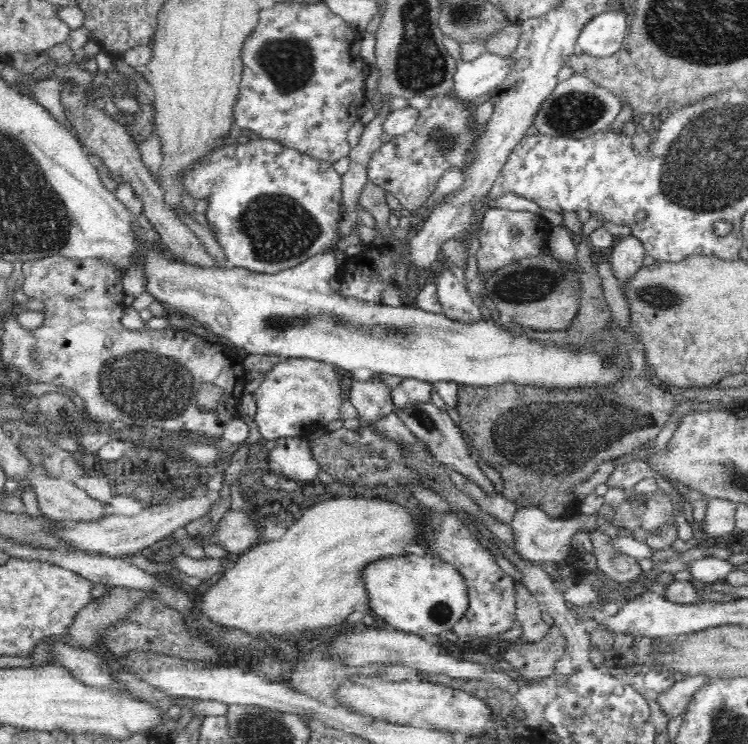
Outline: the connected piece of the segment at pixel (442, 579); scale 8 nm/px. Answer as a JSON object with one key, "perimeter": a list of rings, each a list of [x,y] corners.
{"perimeter":[[[432,555],[378,558],[360,570],[360,579],[364,581],[370,610],[396,631],[441,639],[468,611],[469,597],[464,577],[452,563]]]}

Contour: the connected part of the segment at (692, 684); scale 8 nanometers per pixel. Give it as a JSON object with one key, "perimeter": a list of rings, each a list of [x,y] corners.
{"perimeter":[[[706,675],[686,676],[683,680],[676,681],[672,687],[660,693],[658,704],[666,716],[674,718],[684,713],[693,696],[714,678]]]}

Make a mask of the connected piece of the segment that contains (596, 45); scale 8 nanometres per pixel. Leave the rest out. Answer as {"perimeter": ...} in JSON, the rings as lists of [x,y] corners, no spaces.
{"perimeter":[[[624,8],[600,12],[584,25],[576,47],[590,56],[612,56],[622,48],[629,22],[630,16]]]}

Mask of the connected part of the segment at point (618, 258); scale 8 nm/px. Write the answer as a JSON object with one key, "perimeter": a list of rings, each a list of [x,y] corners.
{"perimeter":[[[631,232],[627,236],[617,238],[610,263],[621,286],[624,286],[626,280],[632,278],[638,272],[638,268],[644,265],[646,254],[641,240]]]}

